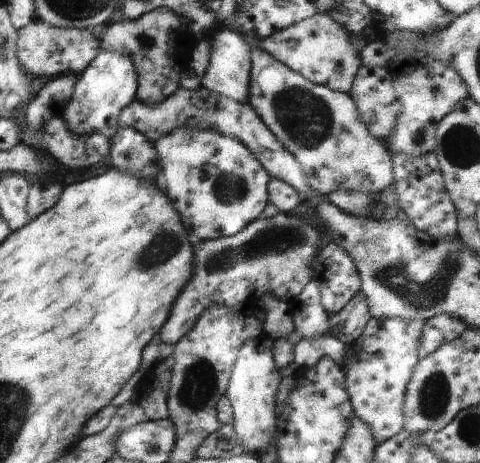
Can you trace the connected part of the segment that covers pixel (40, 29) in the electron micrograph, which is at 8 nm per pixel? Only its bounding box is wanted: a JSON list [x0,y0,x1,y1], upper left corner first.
[19,17,101,79]

